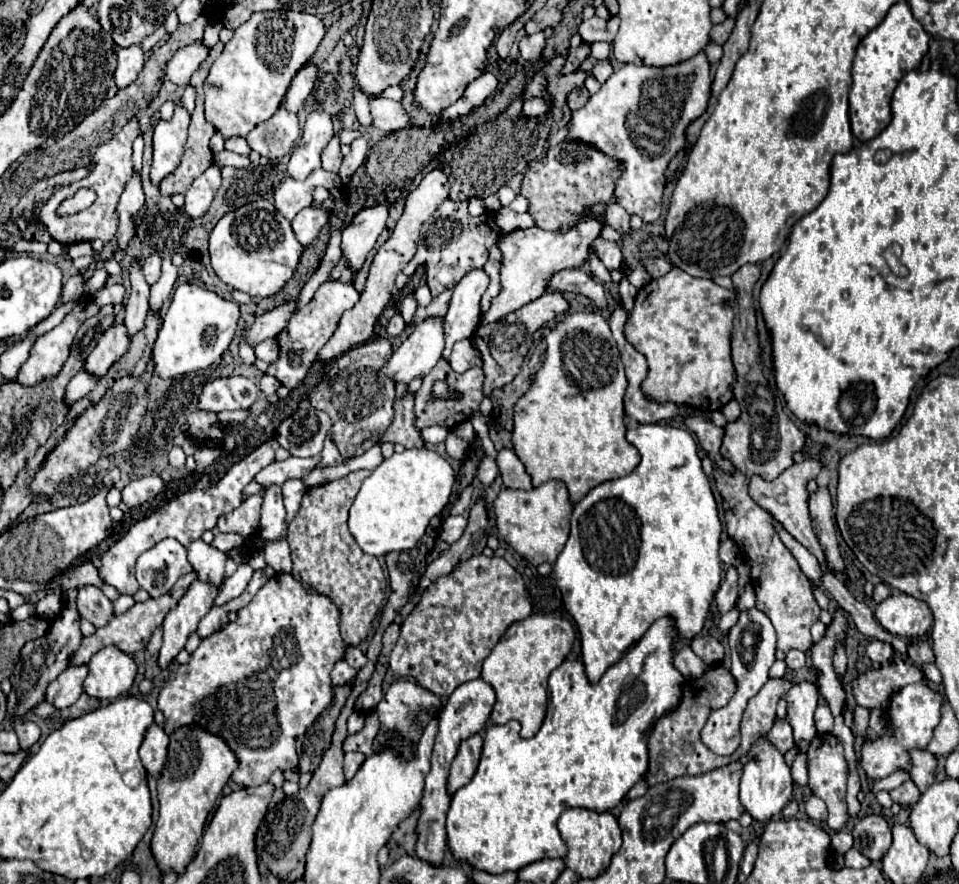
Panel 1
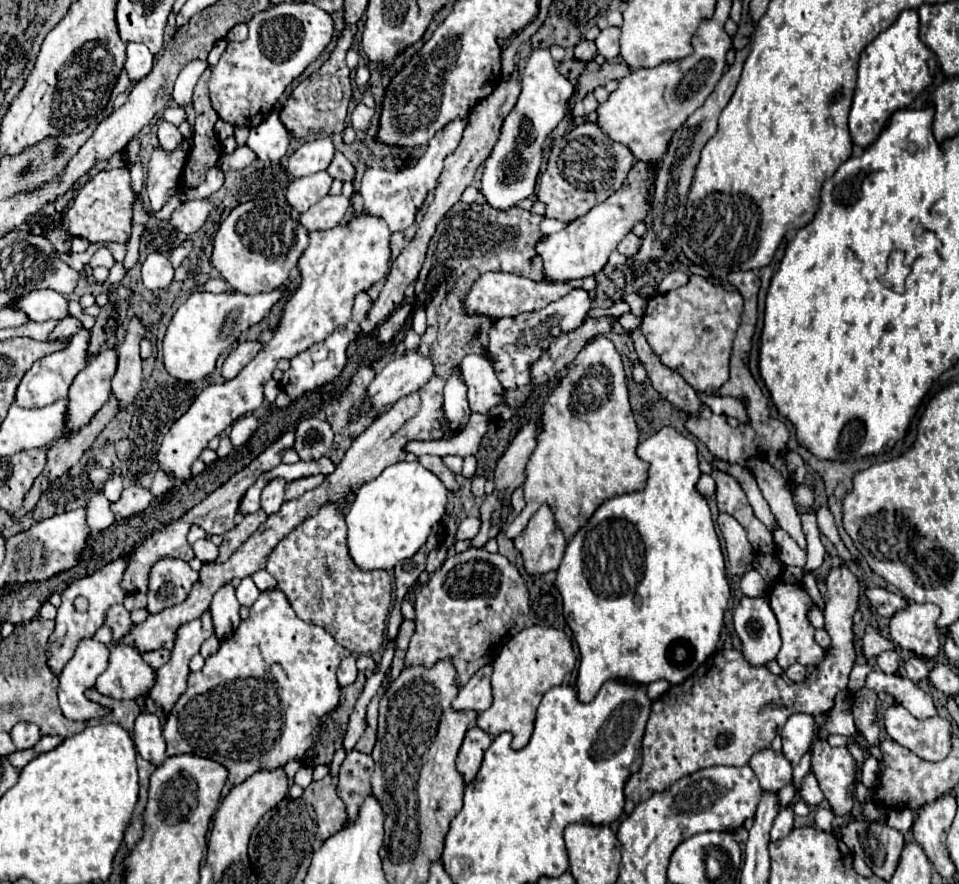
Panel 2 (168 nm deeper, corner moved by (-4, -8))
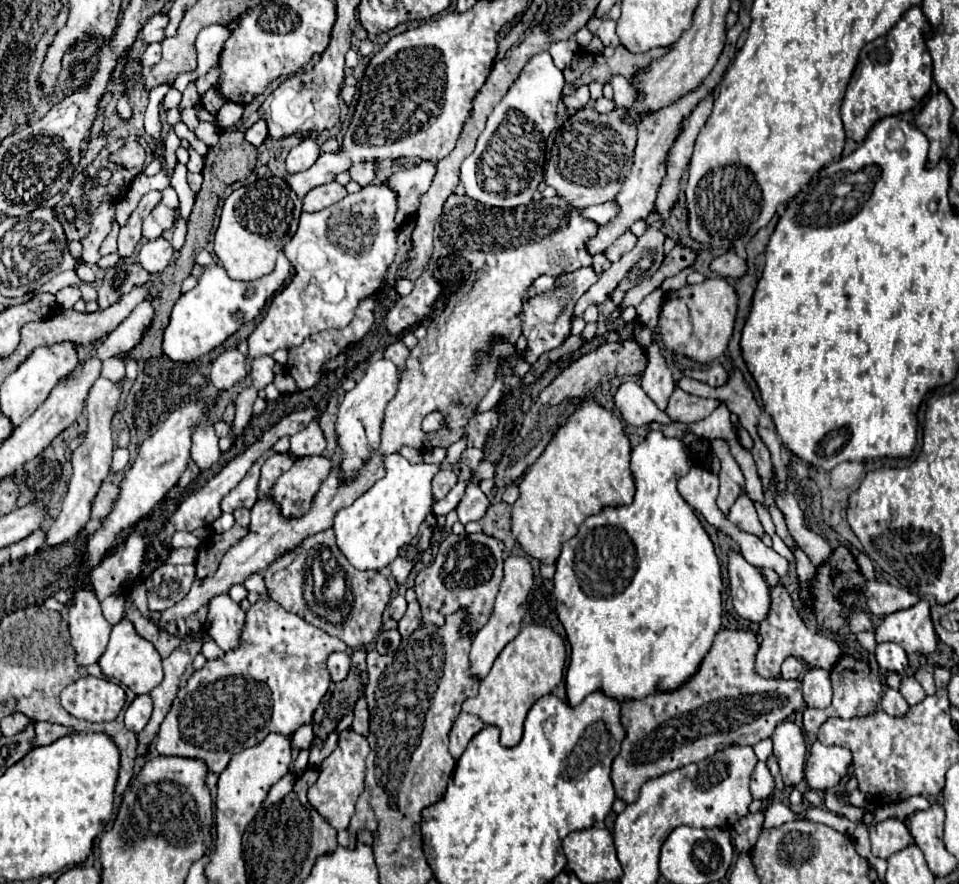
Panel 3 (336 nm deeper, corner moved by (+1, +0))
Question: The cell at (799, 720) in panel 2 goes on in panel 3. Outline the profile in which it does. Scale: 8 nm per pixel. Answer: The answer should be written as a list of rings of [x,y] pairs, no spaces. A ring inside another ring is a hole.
[[[794,721],[780,723],[774,733],[774,757],[780,765],[780,775],[786,787],[794,787],[804,779],[804,761],[806,761],[806,743],[802,729]]]

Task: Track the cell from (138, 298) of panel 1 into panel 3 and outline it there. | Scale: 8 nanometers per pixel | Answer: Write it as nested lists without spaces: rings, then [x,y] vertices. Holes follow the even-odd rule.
[[[96,379],[88,399],[86,399],[86,407],[88,407],[88,431],[86,431],[86,439],[84,443],[72,453],[72,467],[74,467],[74,475],[72,481],[68,485],[68,495],[62,503],[62,511],[58,515],[58,519],[52,523],[52,527],[46,531],[46,545],[54,547],[54,545],[62,545],[68,539],[72,539],[86,523],[88,523],[88,509],[92,503],[92,497],[96,495],[96,489],[102,485],[102,481],[108,477],[110,473],[110,463],[112,463],[112,449],[114,449],[114,439],[112,439],[112,417],[116,413],[116,405],[120,399],[122,387],[108,381],[108,379]]]

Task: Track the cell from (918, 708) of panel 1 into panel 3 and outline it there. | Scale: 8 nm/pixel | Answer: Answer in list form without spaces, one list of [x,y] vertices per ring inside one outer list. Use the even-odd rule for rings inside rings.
[[[906,675],[906,679],[904,679],[902,685],[900,685],[900,693],[902,693],[904,699],[908,701],[908,705],[918,705],[918,703],[926,697],[922,685],[914,679],[914,675]]]

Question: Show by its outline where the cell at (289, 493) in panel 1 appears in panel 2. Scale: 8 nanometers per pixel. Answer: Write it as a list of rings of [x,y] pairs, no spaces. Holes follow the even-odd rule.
[[[313,475],[313,477],[303,477],[303,479],[287,483],[287,487],[285,487],[285,499],[297,499],[297,497],[301,497],[305,491],[315,489],[317,485],[321,485],[323,479],[325,479],[323,475]]]

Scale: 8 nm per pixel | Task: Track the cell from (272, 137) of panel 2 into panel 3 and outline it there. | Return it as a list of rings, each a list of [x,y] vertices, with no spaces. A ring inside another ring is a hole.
[[[258,119],[258,121],[246,131],[246,141],[250,141],[250,143],[256,145],[256,147],[260,147],[266,137],[268,137],[268,127],[266,127],[266,121],[264,121],[264,119]]]

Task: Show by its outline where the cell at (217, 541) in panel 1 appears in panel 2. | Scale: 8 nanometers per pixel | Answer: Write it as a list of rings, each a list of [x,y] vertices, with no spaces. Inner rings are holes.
[[[201,539],[201,541],[195,541],[193,543],[193,551],[195,551],[195,557],[201,559],[203,563],[209,563],[209,561],[215,561],[219,557],[219,549],[213,541],[207,541],[207,539]]]

